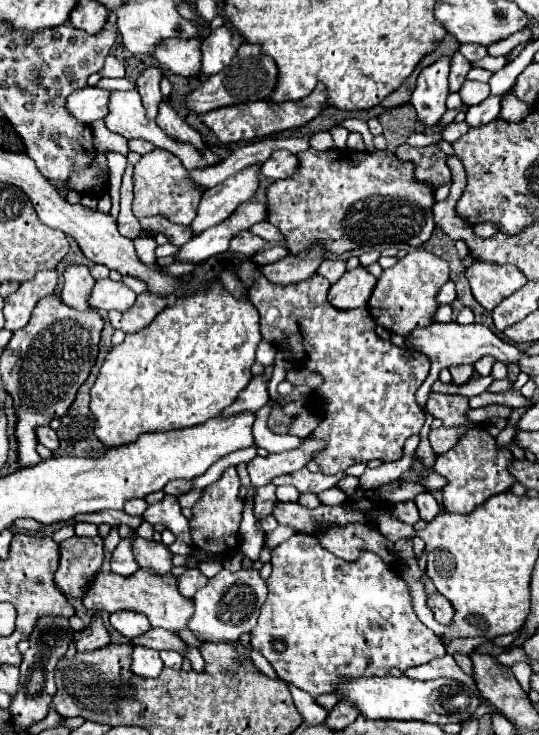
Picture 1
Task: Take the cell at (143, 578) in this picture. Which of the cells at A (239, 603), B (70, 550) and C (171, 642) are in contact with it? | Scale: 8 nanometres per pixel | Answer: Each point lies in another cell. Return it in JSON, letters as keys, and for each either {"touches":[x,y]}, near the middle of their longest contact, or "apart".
{"A":{"touches":[191,613]},"B":{"touches":[90,582]},"C":{"touches":[163,628]}}

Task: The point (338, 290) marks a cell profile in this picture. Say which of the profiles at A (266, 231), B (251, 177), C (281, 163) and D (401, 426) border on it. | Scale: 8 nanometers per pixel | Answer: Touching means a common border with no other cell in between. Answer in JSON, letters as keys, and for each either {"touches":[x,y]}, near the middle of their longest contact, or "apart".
{"A":"apart","B":"apart","C":"apart","D":{"touches":[336,307]}}

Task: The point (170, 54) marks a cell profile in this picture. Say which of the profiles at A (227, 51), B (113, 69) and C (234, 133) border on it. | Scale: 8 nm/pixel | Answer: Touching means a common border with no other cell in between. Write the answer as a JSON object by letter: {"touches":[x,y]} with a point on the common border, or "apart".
{"A":{"touches":[201,55]},"B":"apart","C":"apart"}

